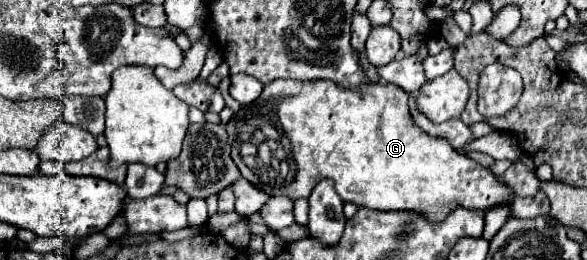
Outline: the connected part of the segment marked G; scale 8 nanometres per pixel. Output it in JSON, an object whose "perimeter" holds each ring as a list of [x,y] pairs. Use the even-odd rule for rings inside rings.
{"perimeter":[[[273,80],[267,84],[265,94],[277,100],[275,114],[279,122],[299,122],[299,128],[295,130],[283,128],[291,140],[295,166],[283,166],[281,174],[273,170],[275,164],[269,164],[269,168],[257,166],[257,146],[265,142],[265,136],[255,126],[257,112],[253,106],[245,106],[235,116],[231,116],[227,122],[227,134],[231,144],[231,158],[241,176],[251,184],[257,184],[257,188],[265,190],[269,196],[289,196],[295,202],[299,198],[307,198],[321,178],[329,178],[335,182],[337,194],[343,198],[343,202],[353,202],[373,210],[417,210],[423,212],[429,220],[443,220],[445,214],[459,204],[473,210],[487,210],[495,204],[511,202],[515,198],[513,192],[503,182],[499,182],[495,174],[487,170],[485,176],[485,168],[481,164],[471,160],[467,154],[457,154],[457,150],[453,150],[445,138],[433,138],[425,134],[413,122],[413,116],[409,116],[409,94],[395,84],[371,82],[349,90],[337,86],[331,80]]]}

